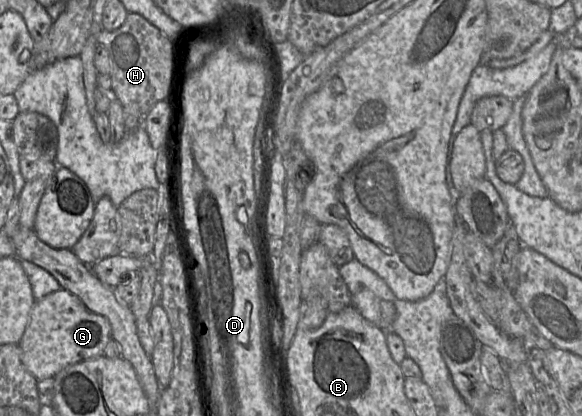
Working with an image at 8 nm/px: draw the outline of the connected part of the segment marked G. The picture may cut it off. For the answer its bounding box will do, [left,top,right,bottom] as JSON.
[18,289,110,380]

